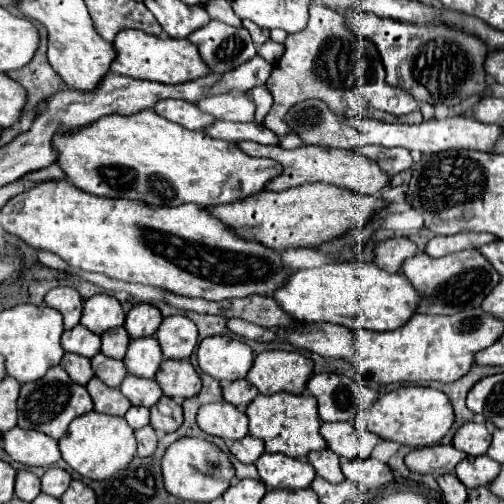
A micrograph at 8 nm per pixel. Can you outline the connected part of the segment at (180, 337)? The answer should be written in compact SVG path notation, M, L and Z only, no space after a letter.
M166 316L156 332L158 336L164 358L186 360L198 342L198 328L186 316Z

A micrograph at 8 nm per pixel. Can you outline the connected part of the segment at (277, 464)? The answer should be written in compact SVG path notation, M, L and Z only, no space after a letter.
M262 454L256 460L258 474L268 488L300 490L308 488L316 476L314 468L300 458L290 458L284 454Z

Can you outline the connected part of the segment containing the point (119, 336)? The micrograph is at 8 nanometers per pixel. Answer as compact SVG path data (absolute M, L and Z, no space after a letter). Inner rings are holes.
M122 326L116 330L104 332L100 338L102 338L102 350L100 350L102 354L106 354L110 358L118 358L118 360L124 358L124 350L128 348L130 336L126 334L126 330Z

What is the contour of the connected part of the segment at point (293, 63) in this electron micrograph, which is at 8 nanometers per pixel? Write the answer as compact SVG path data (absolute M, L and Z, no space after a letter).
M322 4L310 6L308 26L302 32L290 34L284 44L286 52L274 64L266 84L274 96L274 134L278 136L292 133L284 122L286 112L308 98L326 102L328 108L342 118L356 118L364 108L390 112L394 116L420 110L420 104L408 92L384 82L384 66L376 46L368 40L358 40L352 30L344 26L344 18Z

